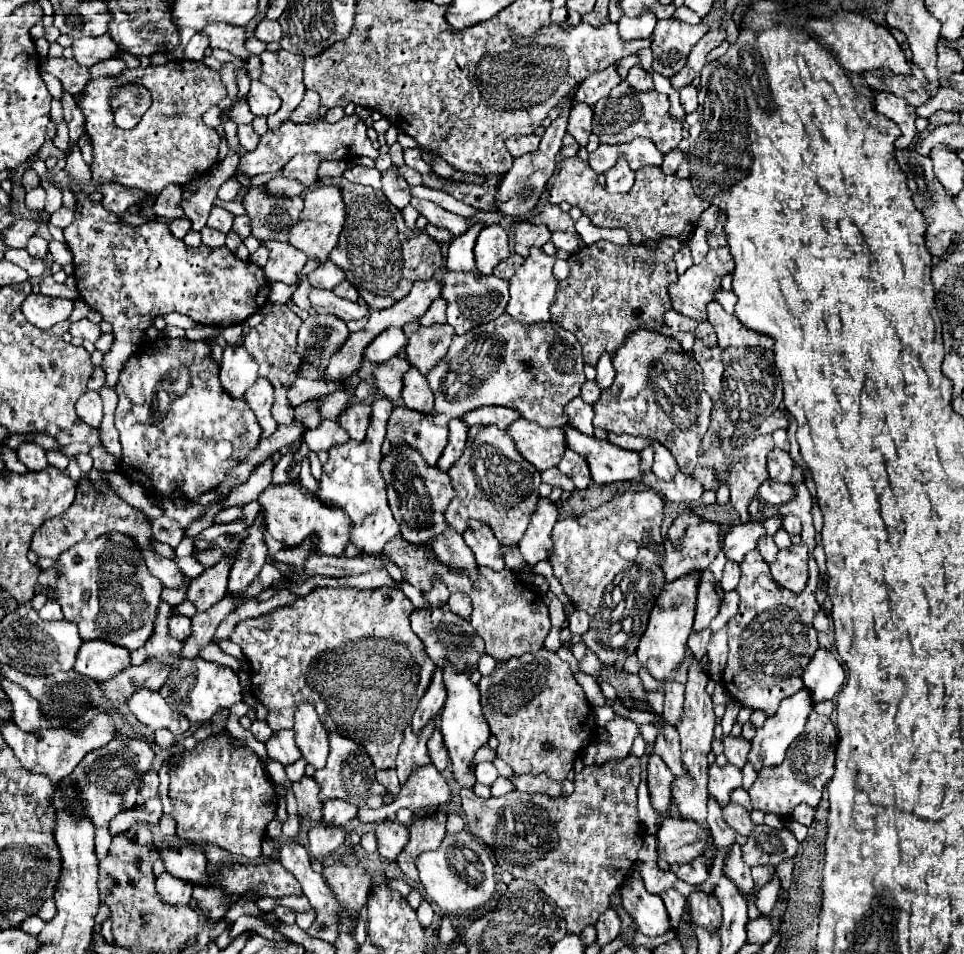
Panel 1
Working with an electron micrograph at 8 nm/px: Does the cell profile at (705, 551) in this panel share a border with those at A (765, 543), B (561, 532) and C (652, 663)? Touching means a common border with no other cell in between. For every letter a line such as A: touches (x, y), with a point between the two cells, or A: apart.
A: apart
B: touches (662, 561)
C: touches (684, 576)

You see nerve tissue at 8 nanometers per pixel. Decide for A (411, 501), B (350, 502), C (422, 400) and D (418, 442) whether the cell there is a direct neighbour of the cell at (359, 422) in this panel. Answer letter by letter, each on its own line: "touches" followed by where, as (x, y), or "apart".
A: apart
B: touches (366, 429)
C: apart
D: apart

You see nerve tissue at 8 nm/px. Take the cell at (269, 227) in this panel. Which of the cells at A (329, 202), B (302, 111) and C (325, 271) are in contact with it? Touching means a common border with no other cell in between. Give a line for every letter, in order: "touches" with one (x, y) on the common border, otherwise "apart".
A: touches (298, 219)
B: apart
C: apart

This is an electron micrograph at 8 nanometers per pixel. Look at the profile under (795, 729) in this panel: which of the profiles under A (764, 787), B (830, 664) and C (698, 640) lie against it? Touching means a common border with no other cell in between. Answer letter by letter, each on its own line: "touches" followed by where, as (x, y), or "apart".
A: touches (789, 744)
B: touches (811, 694)
C: apart

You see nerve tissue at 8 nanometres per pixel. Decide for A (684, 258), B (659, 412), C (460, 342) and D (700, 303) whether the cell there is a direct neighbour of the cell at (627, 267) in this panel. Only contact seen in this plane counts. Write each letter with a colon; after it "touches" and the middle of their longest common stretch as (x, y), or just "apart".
A: touches (674, 260)
B: touches (630, 333)
C: touches (574, 336)
D: touches (670, 292)

